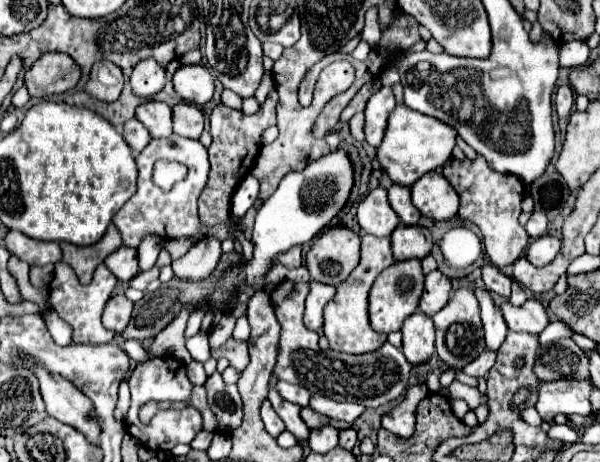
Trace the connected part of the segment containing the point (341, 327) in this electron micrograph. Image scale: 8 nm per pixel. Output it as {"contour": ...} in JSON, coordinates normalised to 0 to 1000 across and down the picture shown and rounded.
{"contour":[[[600,506],[603,515],[603,554],[597,576],[583,589],[583,597],[560,619],[560,641],[553,645],[550,658],[540,667],[540,727],[550,740],[553,758],[563,762],[580,762],[580,766],[607,766],[633,753],[643,740],[643,723],[630,723],[617,706],[617,684],[613,684],[613,632],[620,623],[620,610],[627,597],[657,571],[657,554],[650,541],[650,515],[627,515],[617,506]]]}

